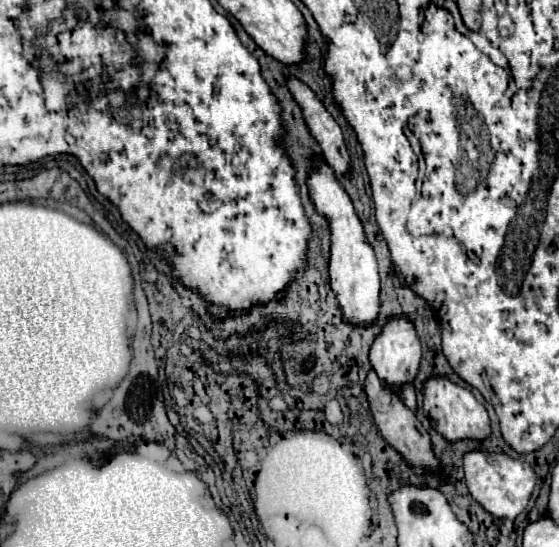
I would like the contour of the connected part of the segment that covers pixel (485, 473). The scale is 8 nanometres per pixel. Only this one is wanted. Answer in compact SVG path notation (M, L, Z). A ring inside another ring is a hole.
M470 452L464 456L464 474L472 498L492 516L502 516L510 520L514 520L518 514L526 510L536 484L534 470L526 462L514 460L506 454Z

